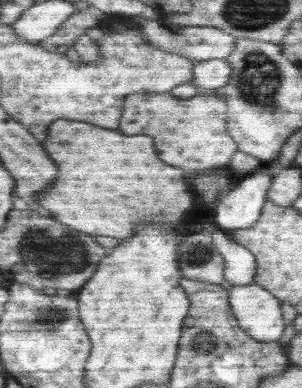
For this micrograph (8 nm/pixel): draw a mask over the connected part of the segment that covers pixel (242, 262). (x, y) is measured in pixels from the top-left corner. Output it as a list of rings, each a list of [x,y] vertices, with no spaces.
[[[214,224],[210,231],[213,245],[224,260],[224,278],[229,280],[232,286],[255,283],[253,276],[258,264],[252,252],[240,249],[237,243],[233,244],[228,233]]]

